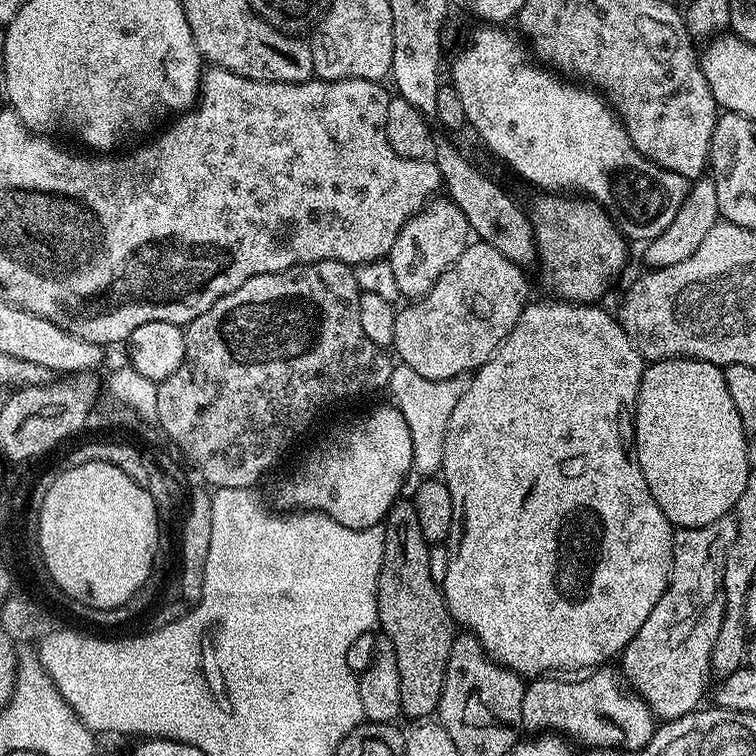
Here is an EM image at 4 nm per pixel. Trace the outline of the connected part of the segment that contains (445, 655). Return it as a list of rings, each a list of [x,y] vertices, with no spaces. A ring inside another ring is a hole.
[[[401,498],[393,504],[382,521],[384,530],[384,553],[378,574],[376,605],[378,606],[379,631],[394,646],[398,658],[399,678],[402,682],[402,713],[407,716],[428,718],[440,707],[442,682],[446,678],[446,662],[450,658],[450,646],[454,635],[454,621],[444,601],[441,585],[430,578],[430,546],[422,538],[422,525],[418,522],[418,510],[411,499]]]

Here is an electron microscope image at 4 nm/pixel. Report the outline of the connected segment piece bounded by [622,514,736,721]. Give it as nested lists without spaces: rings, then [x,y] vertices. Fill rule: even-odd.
[[[729,514],[697,528],[676,528],[672,534],[672,579],[668,589],[654,606],[656,616],[642,622],[642,630],[625,646],[622,653],[623,671],[627,681],[644,697],[649,708],[661,721],[677,720],[687,712],[701,707],[704,683],[708,680],[712,663],[712,647],[720,630],[721,613],[712,603],[717,603],[718,593],[724,587],[724,559],[736,537],[736,518]]]

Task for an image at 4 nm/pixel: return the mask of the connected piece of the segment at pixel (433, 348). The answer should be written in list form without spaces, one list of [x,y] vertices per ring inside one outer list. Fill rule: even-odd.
[[[483,242],[469,243],[467,250],[438,278],[438,282],[428,293],[419,297],[409,308],[400,308],[396,314],[392,348],[397,352],[399,363],[418,370],[422,378],[445,380],[465,374],[475,373],[500,349],[505,338],[514,330],[529,303],[528,280],[524,277],[525,269],[510,262],[494,246]]]

